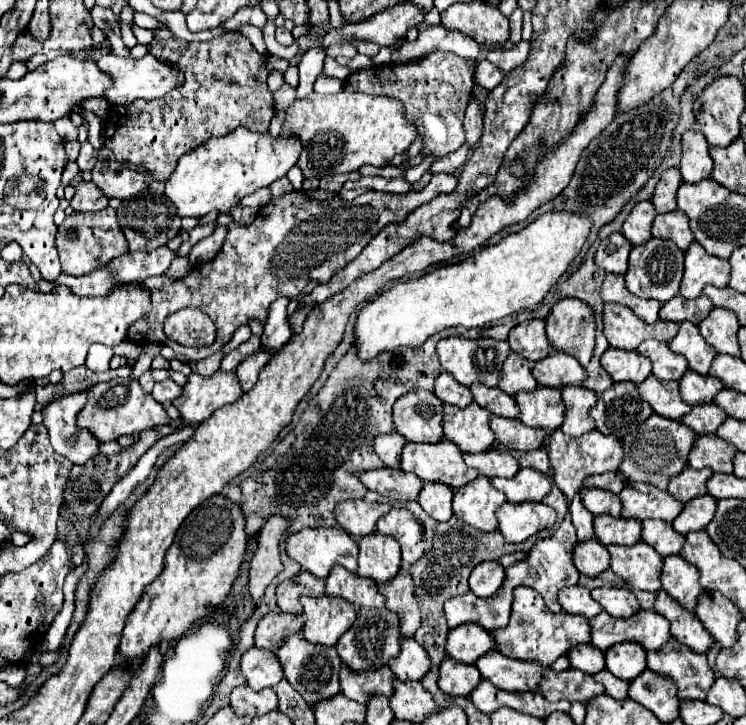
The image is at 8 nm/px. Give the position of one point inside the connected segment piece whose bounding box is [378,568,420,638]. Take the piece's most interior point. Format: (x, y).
(399, 592)

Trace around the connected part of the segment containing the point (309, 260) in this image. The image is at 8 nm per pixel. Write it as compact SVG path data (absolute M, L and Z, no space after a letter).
M439 173L433 175L430 184L424 186L422 190L418 190L418 192L410 190L406 194L368 192L368 194L358 196L352 202L348 202L348 200L340 198L338 194L322 196L322 200L314 200L312 192L302 192L302 190L296 192L294 190L294 192L288 192L284 196L272 198L266 206L260 208L256 220L250 226L230 224L228 226L228 236L226 236L224 246L218 252L218 256L212 262L194 266L190 276L186 276L186 280L170 280L168 276L146 278L142 284L152 290L152 310L130 326L128 338L134 340L134 342L152 342L152 340L166 342L166 344L172 344L176 354L180 354L182 350L178 350L178 344L168 342L168 338L162 330L164 318L168 314L180 310L180 308L186 308L186 306L200 308L202 312L206 312L214 320L216 340L210 346L202 346L202 350L194 350L196 352L196 362L198 362L198 360L214 354L216 350L220 350L226 342L230 342L234 330L240 324L246 324L250 318L258 318L262 322L266 318L266 308L272 304L272 300L276 300L280 296L288 296L288 298L298 296L310 280L318 280L318 282L330 280L330 276L334 272L342 270L350 260L354 260L362 252L362 248L370 242L370 238L378 230L382 230L386 224L402 222L408 216L408 212L412 212L414 208L430 202L440 192L452 192L454 188L456 188L456 176Z

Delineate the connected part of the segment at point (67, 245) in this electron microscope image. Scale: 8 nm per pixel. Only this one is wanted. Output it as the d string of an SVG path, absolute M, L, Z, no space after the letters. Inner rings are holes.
M106 208L102 212L72 212L66 216L64 224L58 226L56 234L56 248L60 254L60 264L64 274L72 276L84 276L88 272L94 272L102 264L108 264L110 260L122 256L128 252L128 242L124 238L124 232L116 220L116 210Z

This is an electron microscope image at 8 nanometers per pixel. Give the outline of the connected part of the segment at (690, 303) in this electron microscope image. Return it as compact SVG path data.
M704 294L694 298L694 300L676 296L674 300L668 300L666 304L662 304L660 318L662 320L670 320L670 322L690 320L694 324L700 324L710 314L712 308L714 308L714 304Z

